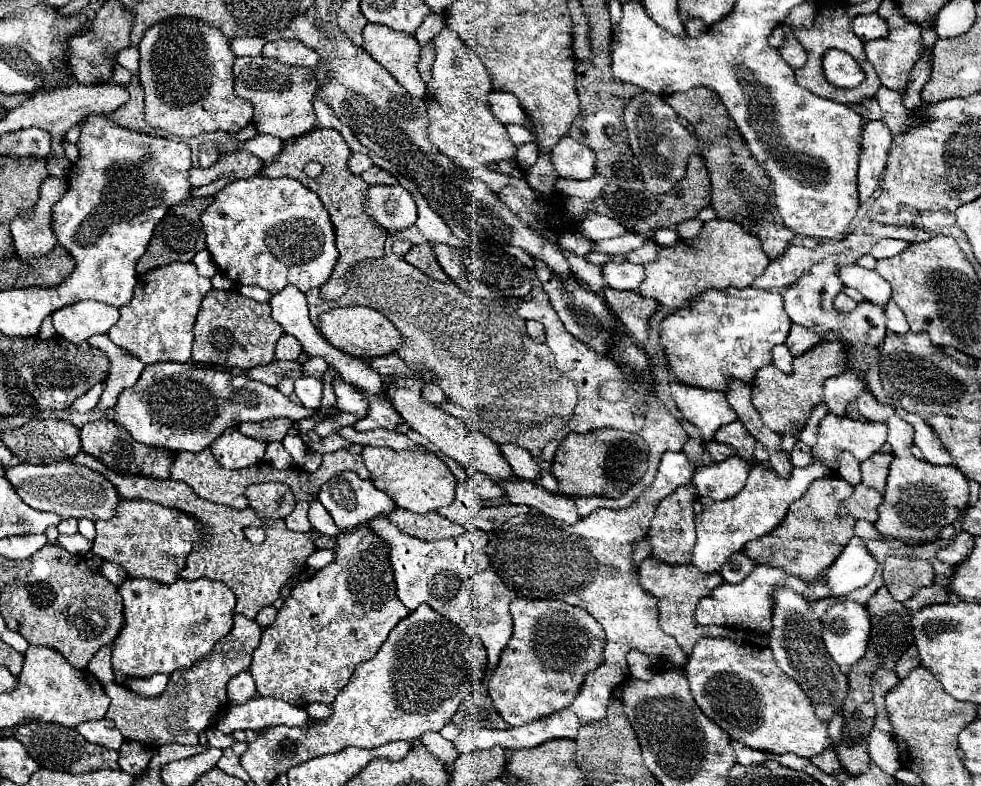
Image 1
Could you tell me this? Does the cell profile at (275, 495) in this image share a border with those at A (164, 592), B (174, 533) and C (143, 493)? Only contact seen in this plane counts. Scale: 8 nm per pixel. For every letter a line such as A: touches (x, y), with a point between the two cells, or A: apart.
A: apart
B: apart
C: touches (260, 518)

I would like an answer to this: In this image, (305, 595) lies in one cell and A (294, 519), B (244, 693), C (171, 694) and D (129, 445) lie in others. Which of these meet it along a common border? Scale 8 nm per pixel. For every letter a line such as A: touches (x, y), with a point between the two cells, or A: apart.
A: apart
B: touches (254, 682)
C: touches (254, 649)
D: apart

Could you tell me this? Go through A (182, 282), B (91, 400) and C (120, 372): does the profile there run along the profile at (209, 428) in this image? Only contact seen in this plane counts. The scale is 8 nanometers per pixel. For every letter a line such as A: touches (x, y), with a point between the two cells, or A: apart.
A: touches (168, 361)
B: apart
C: touches (130, 387)

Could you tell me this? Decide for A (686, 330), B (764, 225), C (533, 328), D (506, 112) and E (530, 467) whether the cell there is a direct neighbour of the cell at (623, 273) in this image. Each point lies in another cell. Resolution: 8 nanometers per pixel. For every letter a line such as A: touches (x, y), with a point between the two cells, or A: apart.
A: apart
B: apart
C: apart
D: apart
E: apart

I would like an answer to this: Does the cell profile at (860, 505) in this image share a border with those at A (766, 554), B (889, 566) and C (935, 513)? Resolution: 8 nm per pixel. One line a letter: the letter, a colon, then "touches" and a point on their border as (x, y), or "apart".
A: touches (840, 505)
B: apart
C: touches (879, 507)

